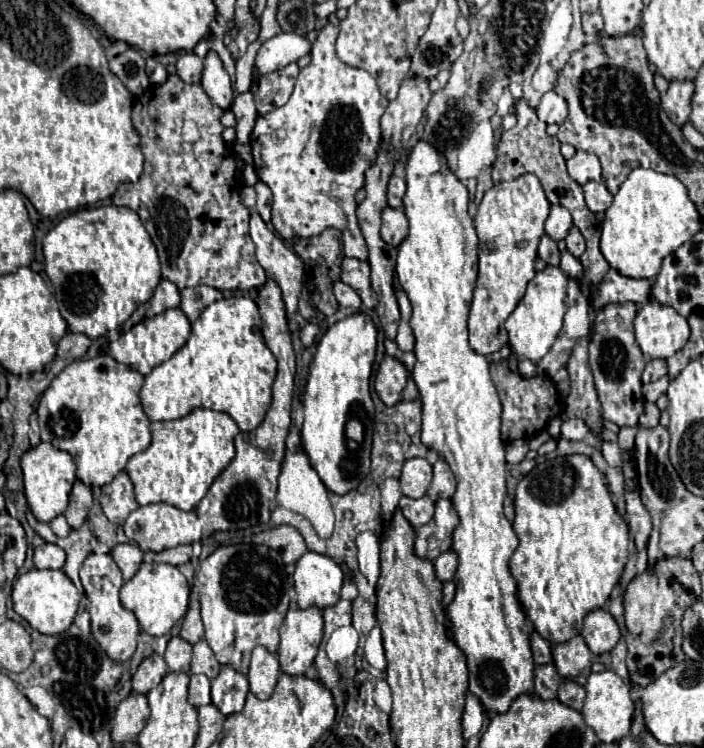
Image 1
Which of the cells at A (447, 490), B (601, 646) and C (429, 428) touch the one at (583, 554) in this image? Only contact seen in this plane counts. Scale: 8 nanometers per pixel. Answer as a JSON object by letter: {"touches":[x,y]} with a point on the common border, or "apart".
{"A":"apart","B":{"touches":[587,614]},"C":{"touches":[515,579]}}

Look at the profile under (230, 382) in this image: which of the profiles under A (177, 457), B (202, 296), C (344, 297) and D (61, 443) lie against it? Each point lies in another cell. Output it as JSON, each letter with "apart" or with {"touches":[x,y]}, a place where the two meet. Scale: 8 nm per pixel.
{"A":{"touches":[202,408]},"B":{"touches":[205,308]},"C":"apart","D":{"touches":[140,401]}}

